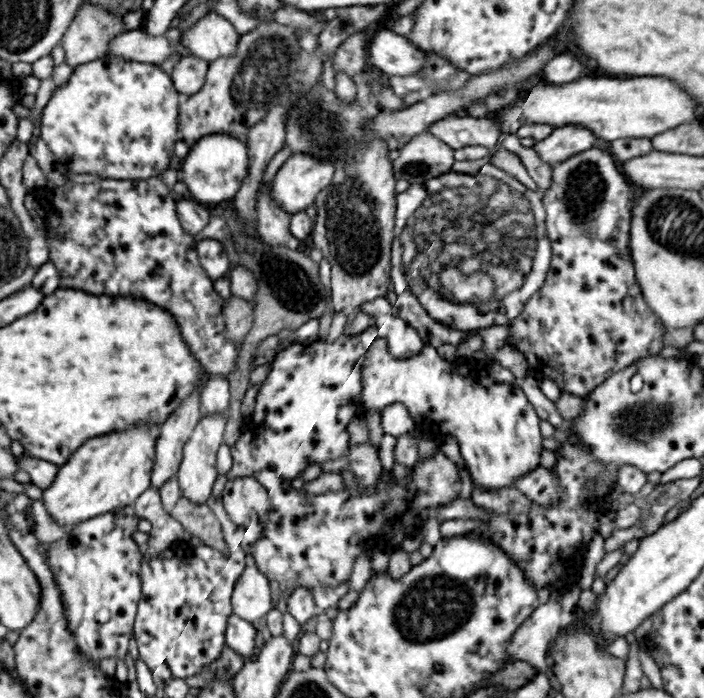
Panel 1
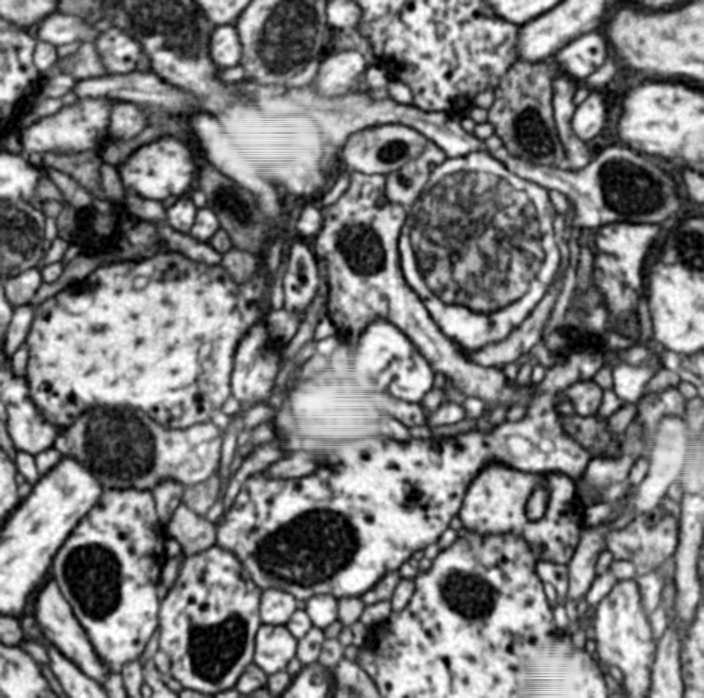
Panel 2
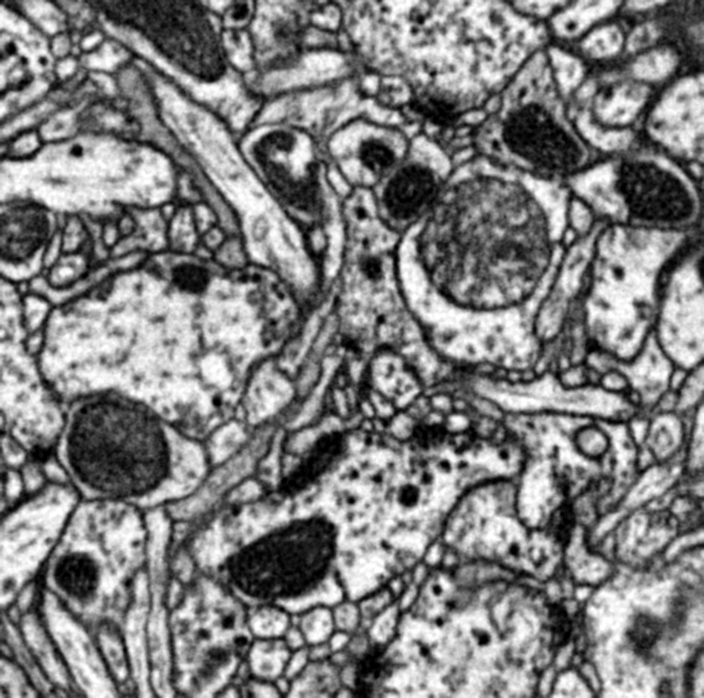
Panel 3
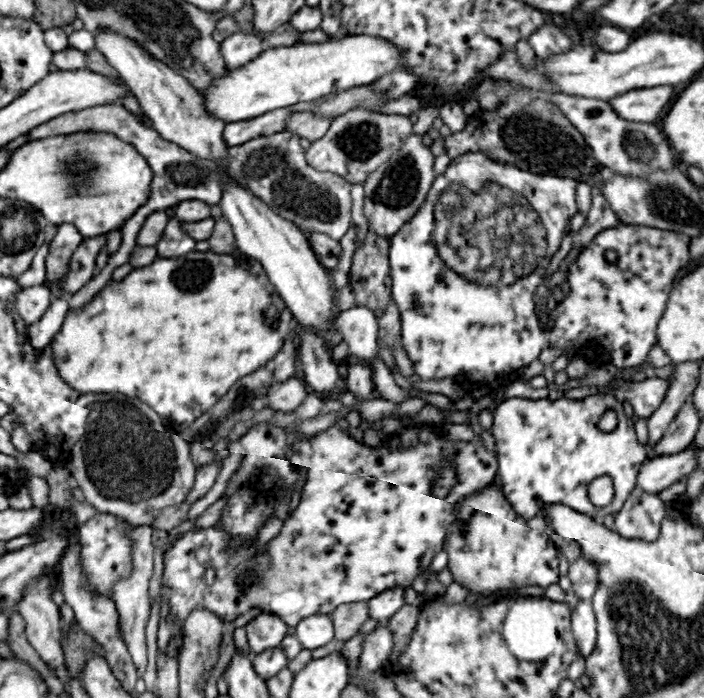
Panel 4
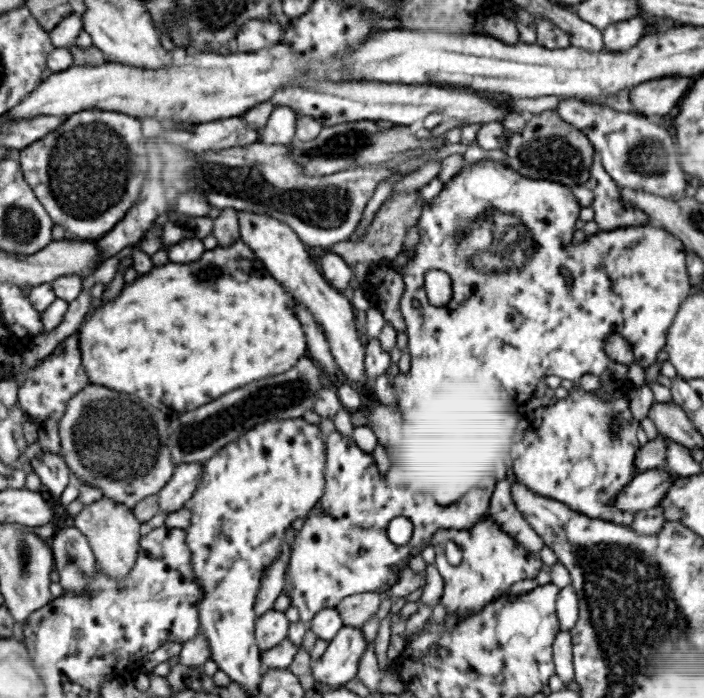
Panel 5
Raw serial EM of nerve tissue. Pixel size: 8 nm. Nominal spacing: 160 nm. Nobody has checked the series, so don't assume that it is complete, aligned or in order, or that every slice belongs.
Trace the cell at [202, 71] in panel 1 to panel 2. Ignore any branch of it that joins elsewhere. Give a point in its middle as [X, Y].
[225, 47]

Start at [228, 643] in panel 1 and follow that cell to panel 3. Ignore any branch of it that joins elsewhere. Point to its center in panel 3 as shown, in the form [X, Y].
[266, 660]

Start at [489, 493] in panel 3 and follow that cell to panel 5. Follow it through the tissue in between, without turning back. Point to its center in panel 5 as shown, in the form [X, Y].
[491, 563]

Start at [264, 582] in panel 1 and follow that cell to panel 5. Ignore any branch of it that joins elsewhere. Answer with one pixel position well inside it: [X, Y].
[271, 628]

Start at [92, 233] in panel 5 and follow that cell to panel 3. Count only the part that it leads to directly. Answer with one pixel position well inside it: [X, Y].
[93, 173]

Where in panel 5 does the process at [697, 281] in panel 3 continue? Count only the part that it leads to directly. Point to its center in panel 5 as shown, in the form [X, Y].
[692, 342]

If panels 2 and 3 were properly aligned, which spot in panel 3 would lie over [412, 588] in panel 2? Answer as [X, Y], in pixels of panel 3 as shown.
[401, 598]

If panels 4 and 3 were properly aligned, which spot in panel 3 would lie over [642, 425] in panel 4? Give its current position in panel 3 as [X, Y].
[651, 439]

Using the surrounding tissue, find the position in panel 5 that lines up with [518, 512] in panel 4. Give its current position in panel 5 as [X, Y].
[527, 517]

